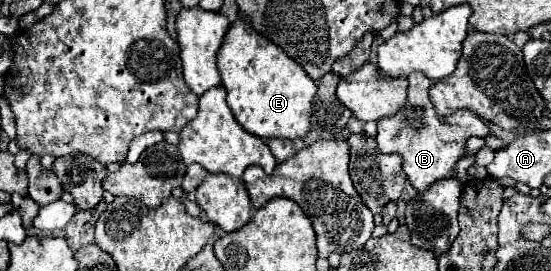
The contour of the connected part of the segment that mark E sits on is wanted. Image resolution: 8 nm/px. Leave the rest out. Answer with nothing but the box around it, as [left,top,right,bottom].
[218,17,316,139]

